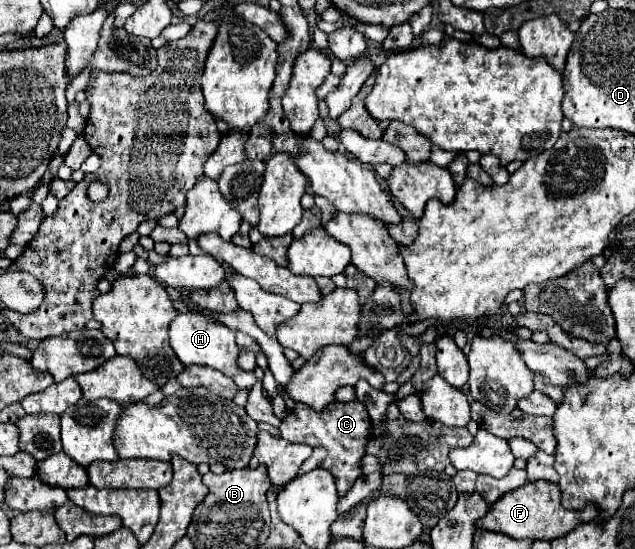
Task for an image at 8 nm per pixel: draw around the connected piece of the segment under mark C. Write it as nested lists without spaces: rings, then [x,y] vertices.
[[[359,400],[331,402],[323,412],[315,412],[305,404],[297,404],[297,408],[281,422],[279,430],[281,438],[289,442],[301,442],[312,448],[323,446],[327,449],[327,458],[319,462],[319,468],[325,468],[333,474],[339,498],[343,498],[361,476],[361,458],[365,456],[365,446],[371,438],[371,422],[367,408]]]

